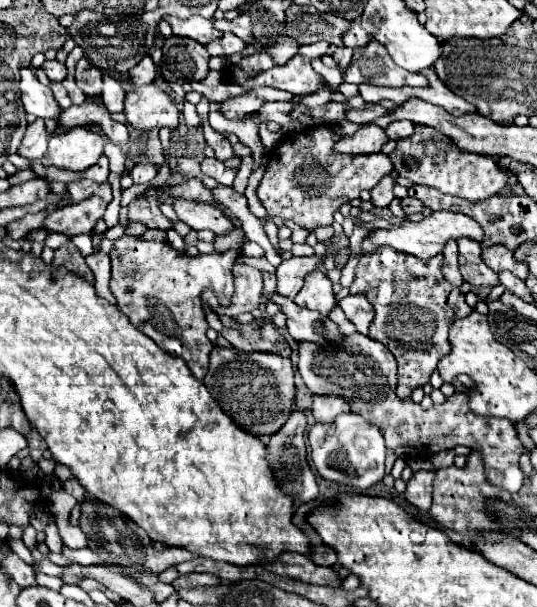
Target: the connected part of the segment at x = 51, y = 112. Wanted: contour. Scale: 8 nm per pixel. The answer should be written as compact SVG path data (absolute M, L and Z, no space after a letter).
M19 66L19 86L21 86L21 102L27 114L37 118L55 118L59 114L59 106L53 100L53 94L47 86L43 86L31 66Z

